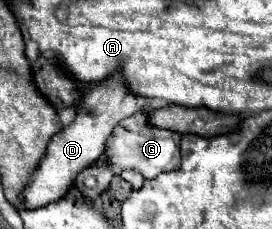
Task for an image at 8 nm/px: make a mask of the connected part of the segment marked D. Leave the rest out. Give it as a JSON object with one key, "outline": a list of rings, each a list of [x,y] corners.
{"outline":[[[112,77],[104,83],[100,83],[98,87],[94,87],[90,91],[90,95],[84,95],[82,103],[78,105],[76,119],[68,127],[60,129],[50,139],[44,157],[40,159],[38,167],[34,169],[26,189],[22,193],[24,207],[28,207],[28,209],[30,207],[44,207],[48,203],[56,203],[56,201],[64,199],[66,193],[72,189],[78,173],[84,171],[86,167],[94,165],[98,161],[98,157],[104,153],[104,145],[106,145],[106,139],[110,137],[112,129],[122,119],[144,109],[146,103],[148,103],[148,99],[134,97],[118,77]]]}

